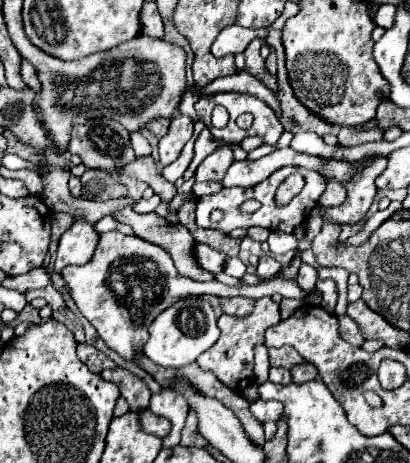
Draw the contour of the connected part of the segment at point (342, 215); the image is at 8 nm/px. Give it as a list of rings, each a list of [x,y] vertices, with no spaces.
[[[381,155],[372,159],[374,160],[366,166],[360,166],[360,162],[356,162],[356,168],[360,172],[354,178],[350,178],[350,182],[344,186],[348,190],[346,200],[340,206],[330,208],[326,212],[328,220],[336,220],[340,224],[356,224],[364,220],[376,196],[374,178],[377,178],[387,166],[387,158]]]

